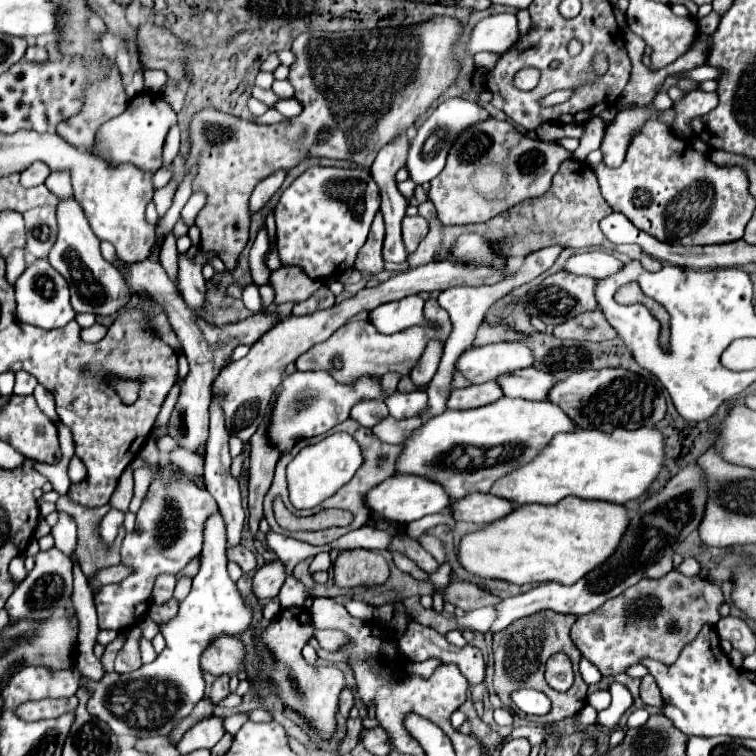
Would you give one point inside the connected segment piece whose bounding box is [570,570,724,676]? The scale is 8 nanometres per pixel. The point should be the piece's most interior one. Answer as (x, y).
(673, 608)

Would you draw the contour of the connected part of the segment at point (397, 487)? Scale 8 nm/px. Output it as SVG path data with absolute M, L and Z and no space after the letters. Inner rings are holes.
M396 474L396 476L390 476L390 480L384 480L378 486L370 488L370 492L366 492L366 508L368 510L372 510L374 514L378 514L386 520L394 520L400 524L410 524L414 520L420 520L426 514L442 512L448 506L450 506L450 498L442 490L442 486L434 484L432 480L426 480L422 476Z

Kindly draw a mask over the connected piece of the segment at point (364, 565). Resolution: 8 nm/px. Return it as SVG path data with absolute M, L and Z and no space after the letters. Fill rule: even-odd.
M348 550L340 552L334 564L334 582L340 588L384 584L388 578L388 564L380 552Z

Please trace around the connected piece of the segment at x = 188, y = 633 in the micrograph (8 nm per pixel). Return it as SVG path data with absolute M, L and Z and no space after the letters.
M214 512L204 524L204 546L198 574L192 580L192 590L180 604L178 616L174 616L170 624L158 626L166 640L164 652L158 654L152 664L144 664L130 674L104 672L98 682L80 676L80 688L84 688L90 696L86 704L88 712L108 724L114 734L130 734L136 738L168 736L204 696L204 678L202 670L198 670L198 660L210 640L224 632L240 634L250 626L252 610L246 606L236 584L230 580L226 562L226 524L222 514Z

